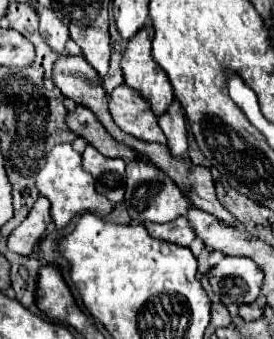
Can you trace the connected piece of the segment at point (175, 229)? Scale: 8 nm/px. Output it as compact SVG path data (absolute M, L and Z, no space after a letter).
M184 216L172 220L172 222L166 222L166 224L146 222L146 230L148 230L150 236L154 236L158 240L172 242L172 244L186 246L186 248L190 248L194 238L196 238L194 232L192 232L192 226L188 226L188 220Z

